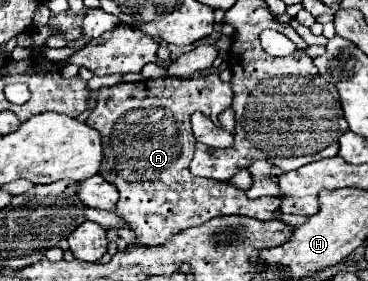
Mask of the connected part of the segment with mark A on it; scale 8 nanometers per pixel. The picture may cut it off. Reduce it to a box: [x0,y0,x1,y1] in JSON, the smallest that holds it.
[88,75,280,247]

